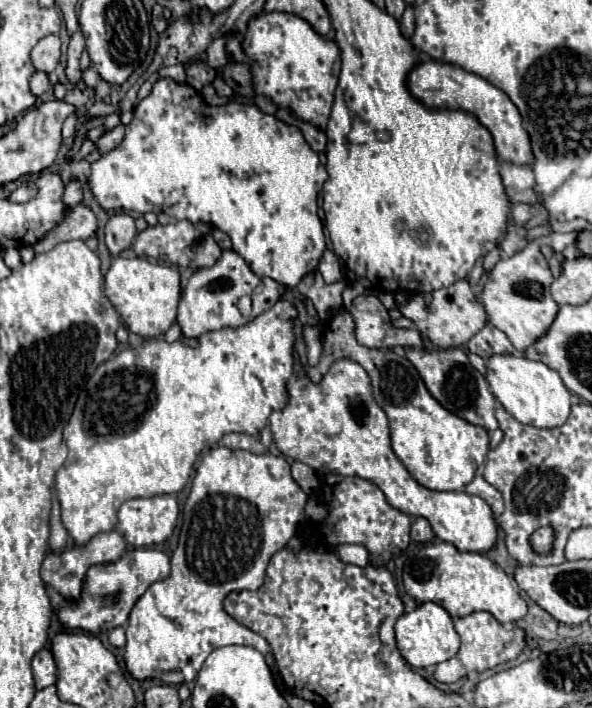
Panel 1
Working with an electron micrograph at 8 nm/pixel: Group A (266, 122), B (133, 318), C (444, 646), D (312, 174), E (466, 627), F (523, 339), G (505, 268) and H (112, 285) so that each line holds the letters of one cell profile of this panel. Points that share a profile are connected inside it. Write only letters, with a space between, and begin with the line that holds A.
A D
B H
C
E
F G

